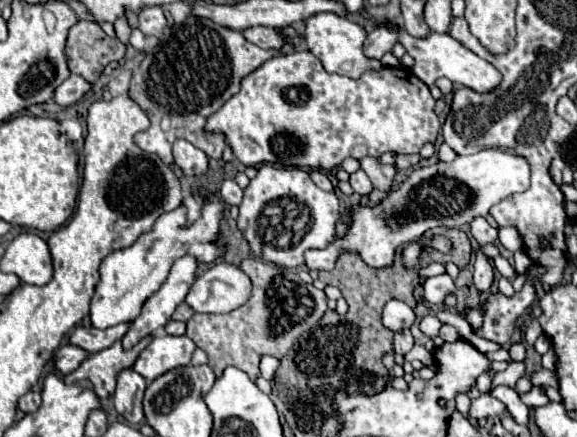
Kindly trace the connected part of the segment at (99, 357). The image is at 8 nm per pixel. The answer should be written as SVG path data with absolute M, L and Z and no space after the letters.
M145 337L137 345L133 345L129 351L125 351L121 347L121 343L115 341L111 347L89 355L73 373L65 375L63 379L65 379L67 385L71 385L75 381L81 381L81 379L87 379L87 381L91 381L95 395L99 399L107 399L115 391L117 375L123 369L133 365L133 361L149 345L149 341L151 341L151 337Z

